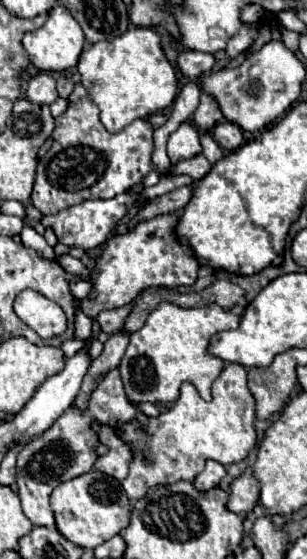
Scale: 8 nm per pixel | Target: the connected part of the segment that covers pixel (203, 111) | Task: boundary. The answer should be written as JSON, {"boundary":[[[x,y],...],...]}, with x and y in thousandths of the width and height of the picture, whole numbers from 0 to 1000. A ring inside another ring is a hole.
{"boundary":[[[658,161],[658,168],[651,168],[651,190],[645,190],[645,197],[632,200],[632,215],[638,215],[638,225],[645,225],[645,229],[671,229],[671,233],[691,233],[710,218],[730,215],[723,197],[717,197],[704,175],[684,172],[684,168],[664,165],[664,161]]]}

